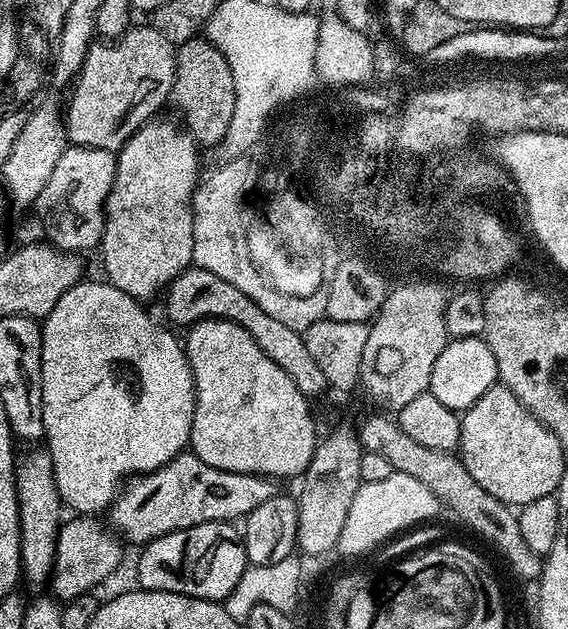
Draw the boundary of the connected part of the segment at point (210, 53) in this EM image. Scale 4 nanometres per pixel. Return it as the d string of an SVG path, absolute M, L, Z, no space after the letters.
M197 36L179 43L170 102L184 113L185 129L199 147L217 147L223 143L226 128L230 128L230 120L234 117L234 72L230 72L226 56L222 56L207 37Z

